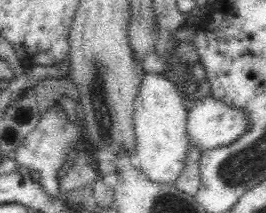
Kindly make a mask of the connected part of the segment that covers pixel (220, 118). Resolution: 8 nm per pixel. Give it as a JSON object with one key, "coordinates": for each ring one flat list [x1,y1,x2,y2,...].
{"coordinates":[[211,96,191,105,186,116,188,142,205,150,235,142,250,126,241,109,227,106]]}

